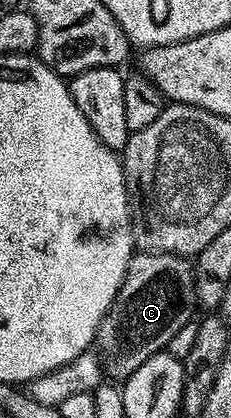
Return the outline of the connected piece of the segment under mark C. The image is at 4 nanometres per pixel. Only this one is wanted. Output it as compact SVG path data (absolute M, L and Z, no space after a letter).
M140 251L133 256L116 304L100 321L94 342L109 378L128 377L150 355L165 352L170 339L174 339L174 331L193 316L192 305L194 309L197 300L192 267L193 262L179 253Z

